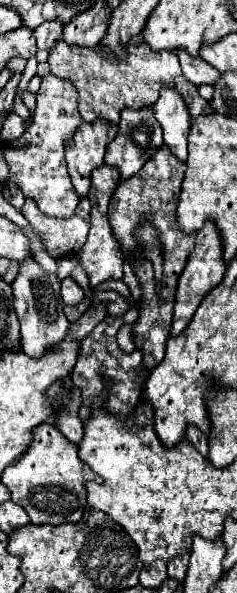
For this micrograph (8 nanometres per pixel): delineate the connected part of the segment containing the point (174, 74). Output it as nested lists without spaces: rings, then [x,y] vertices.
[[[134,36],[128,42],[126,64],[124,60],[112,58],[110,50],[106,50],[104,44],[96,48],[80,48],[80,46],[68,44],[64,38],[56,40],[54,48],[50,50],[48,64],[50,64],[50,72],[56,78],[68,80],[78,90],[78,112],[86,122],[108,120],[118,124],[118,114],[122,108],[126,106],[144,108],[144,106],[156,104],[162,86],[174,88],[176,92],[182,94],[192,118],[212,112],[212,106],[208,104],[208,100],[204,100],[198,94],[198,86],[184,80],[178,56],[168,50],[154,52],[152,48],[148,48],[148,42],[142,36]]]

